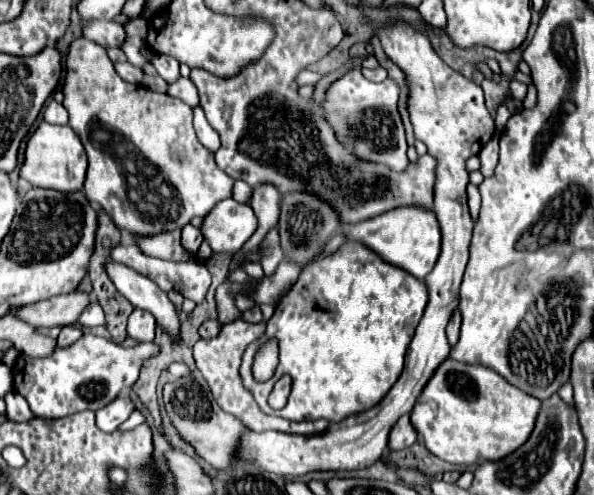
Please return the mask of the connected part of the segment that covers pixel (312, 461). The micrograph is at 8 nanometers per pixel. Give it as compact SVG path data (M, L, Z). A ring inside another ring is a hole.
M396 20L396 22L384 22L382 26L374 28L376 38L380 40L386 56L396 62L408 76L410 80L410 100L408 100L408 110L410 110L410 120L414 126L414 134L416 140L424 142L428 146L428 154L436 156L438 160L438 168L436 168L436 186L434 186L434 212L438 216L440 222L440 230L442 230L442 252L440 258L434 266L434 270L426 276L426 286L428 286L428 306L424 310L424 316L416 328L416 334L408 346L406 352L406 364L404 364L404 372L400 374L398 382L392 386L392 390L388 392L388 396L376 404L374 408L358 414L358 416L348 416L346 420L338 422L338 424L330 424L328 430L324 430L320 436L298 436L298 434L282 434L282 432L248 432L242 438L240 450L238 450L238 464L240 466L258 466L264 468L268 472L274 472L278 476L304 476L310 472L322 472L322 470L360 470L360 468L368 468L370 464L374 464L382 452L386 450L386 434L390 432L390 428L394 426L394 422L398 420L398 416L408 414L410 408L414 406L414 400L418 398L418 392L422 392L422 388L426 386L426 380L434 374L434 368L438 368L438 364L450 354L450 344L446 340L444 328L448 324L448 320L452 318L452 312L458 308L458 288L462 282L462 274L468 262L468 246L472 240L472 220L468 214L468 204L466 204L466 184L468 184L468 170L464 166L464 162L470 156L476 156L482 146L492 138L494 134L494 118L488 114L486 106L484 106L484 96L482 96L482 88L476 86L474 82L470 82L468 78L460 76L458 72L454 72L452 68L448 68L432 50L430 40L426 38L424 32L420 32L416 26L412 26L406 20Z

